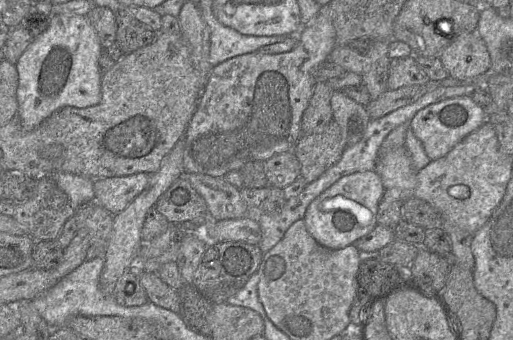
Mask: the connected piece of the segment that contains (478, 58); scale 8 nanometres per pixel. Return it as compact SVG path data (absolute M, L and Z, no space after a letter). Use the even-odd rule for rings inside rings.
M477 32L461 33L442 51L439 60L449 76L465 81L485 73L490 55Z

